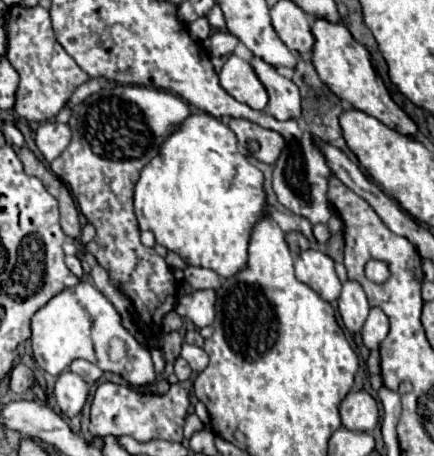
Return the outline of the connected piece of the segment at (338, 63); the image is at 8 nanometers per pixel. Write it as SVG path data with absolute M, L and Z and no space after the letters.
M316 20L314 26L312 26L312 34L316 38L316 44L314 44L314 50L312 50L312 64L314 64L316 72L318 72L318 76L322 78L322 82L338 98L350 102L356 110L366 112L366 114L378 118L382 124L386 124L388 128L400 132L402 136L416 138L418 126L390 98L384 82L380 80L380 76L376 74L376 70L372 66L370 52L352 38L352 34L348 32L348 28L344 24L330 24L326 20Z

